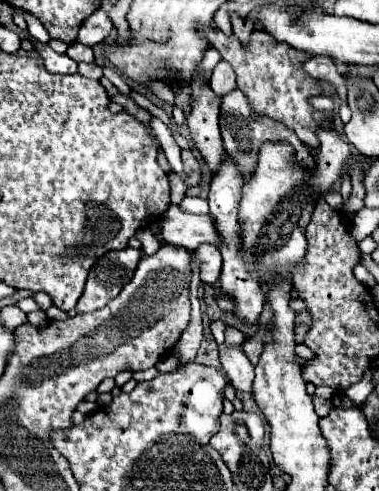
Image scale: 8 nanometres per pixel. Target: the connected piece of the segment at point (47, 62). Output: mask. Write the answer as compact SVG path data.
M38 40L32 42L34 48L38 50L38 54L44 60L44 68L52 74L74 74L76 72L76 64L74 60L66 60L66 54L58 54L54 52L48 44L42 44Z

